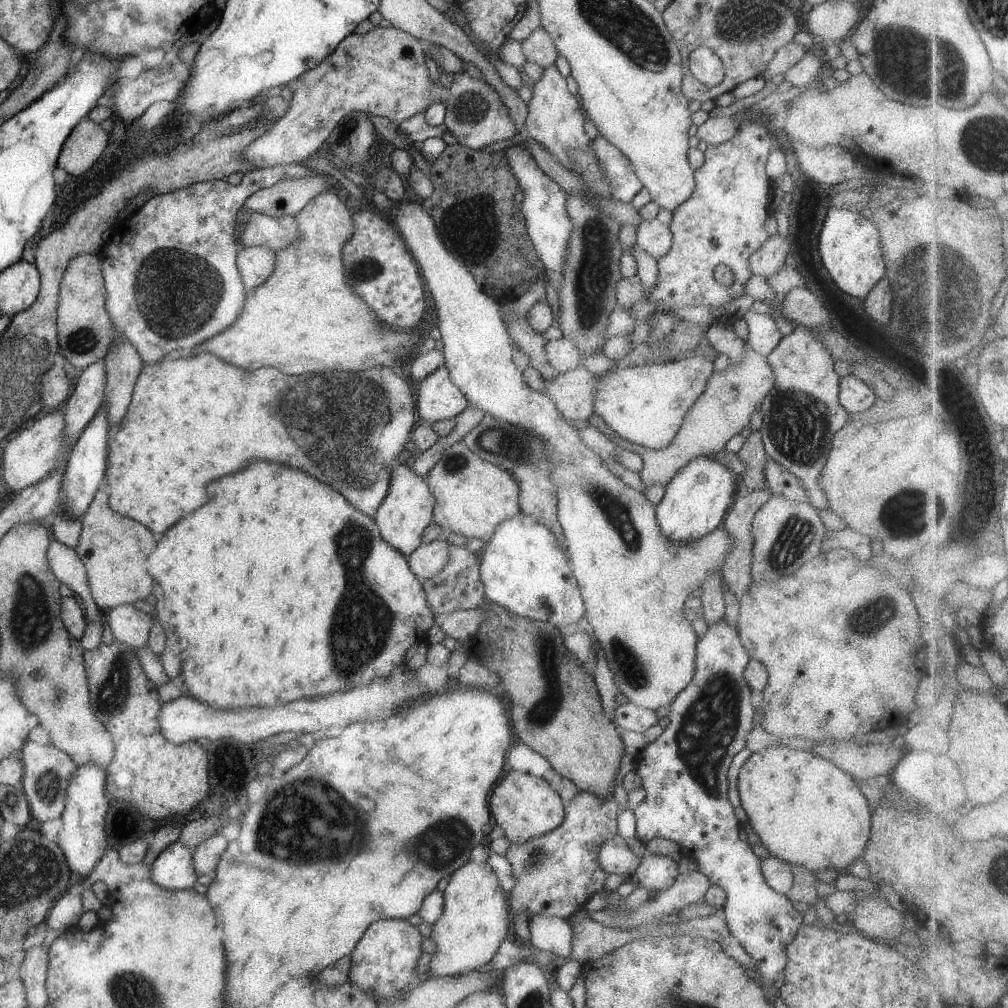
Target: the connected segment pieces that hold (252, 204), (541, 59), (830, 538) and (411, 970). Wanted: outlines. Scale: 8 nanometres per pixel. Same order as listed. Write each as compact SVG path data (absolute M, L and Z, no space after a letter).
M324 176L304 179L280 179L270 187L260 189L246 199L252 213L271 217L293 217L311 198L330 191Z
M538 27L521 43L526 61L534 62L534 64L538 64L543 69L548 65L555 64L554 62L558 58L559 52L551 34L546 32L544 27Z
M848 526L837 531L827 529L821 542L821 550L846 549L861 561L871 560L873 556L870 540L871 536L863 535Z
M380 919L371 923L350 955L349 981L377 1004L378 998L380 1002L391 1000L394 1003L394 999L404 997L416 984L416 964L422 954L420 946L423 938L418 927L404 919Z

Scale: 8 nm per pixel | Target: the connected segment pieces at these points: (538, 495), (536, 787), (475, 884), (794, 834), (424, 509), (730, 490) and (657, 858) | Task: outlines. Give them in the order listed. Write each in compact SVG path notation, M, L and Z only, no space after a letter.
M488 414L463 438L462 442L480 458L512 475L521 488L519 494L521 512L548 527L556 535L558 544L563 549L566 548L565 534L559 523L557 486L551 477L553 462L549 459L547 442L520 425L506 423Z
M509 771L491 793L491 816L504 829L511 843L525 843L531 838L549 833L560 826L566 816L566 804L544 777Z
M468 861L457 868L448 878L448 886L444 889L445 907L442 916L433 924L432 940L438 946L438 951L432 955L429 963L429 974L432 977L445 977L466 974L490 962L491 956L496 954L500 943L508 936L508 928L512 920L509 908L508 894L499 883L498 877L488 863Z
M778 745L752 753L740 768L738 777L741 806L769 854L811 872L826 869L840 872L862 858L871 839L871 809L859 787L852 777L828 760L809 751Z
M394 465L389 492L374 516L382 538L406 556L413 553L422 544L424 529L433 522L435 502L426 477L416 474L408 465Z
M700 455L688 461L665 486L663 498L655 507L661 533L669 541L685 543L706 536L721 526L729 506L742 490L741 482L715 456Z
M646 852L634 873L638 878L637 886L652 891L665 891L679 875L677 862L673 858Z

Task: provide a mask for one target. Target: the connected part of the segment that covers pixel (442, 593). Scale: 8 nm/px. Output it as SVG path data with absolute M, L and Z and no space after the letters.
M452 539L449 546L448 562L434 576L423 581L423 587L430 610L437 615L445 615L462 609L476 609L482 604L485 586L479 573L480 556L471 553L461 541Z

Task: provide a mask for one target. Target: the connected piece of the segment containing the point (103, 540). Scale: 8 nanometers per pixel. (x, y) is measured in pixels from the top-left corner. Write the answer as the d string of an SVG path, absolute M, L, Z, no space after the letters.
M106 484L102 485L86 512L81 516L82 530L79 543L75 548L76 554L84 563L87 570L88 584L91 595L98 608L104 612L118 605L132 605L137 600L147 600L147 595L152 594L153 578L146 567L146 560L156 548L154 534L143 524L137 523L128 517L118 515L109 505L109 491Z

